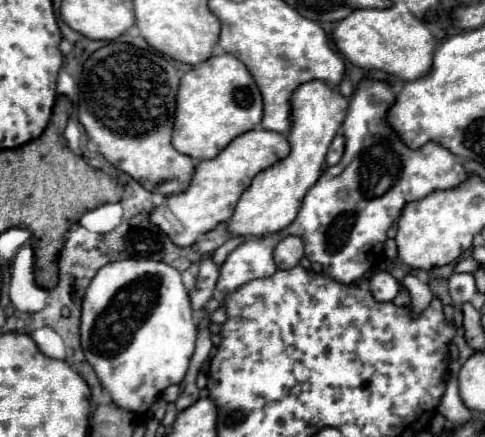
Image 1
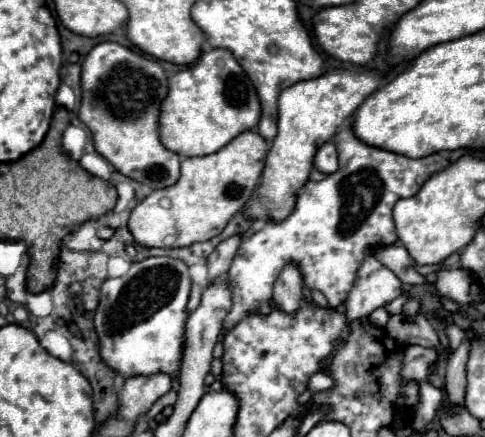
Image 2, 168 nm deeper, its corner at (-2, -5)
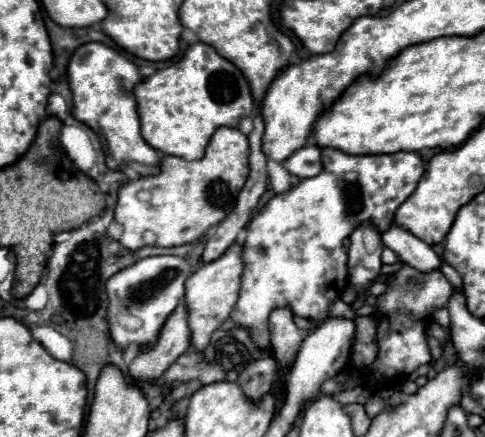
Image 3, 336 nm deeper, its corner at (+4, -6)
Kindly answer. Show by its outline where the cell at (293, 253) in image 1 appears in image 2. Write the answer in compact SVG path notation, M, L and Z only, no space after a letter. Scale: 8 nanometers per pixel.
M286 265L274 283L274 305L288 315L296 313L302 303L302 277L296 265Z

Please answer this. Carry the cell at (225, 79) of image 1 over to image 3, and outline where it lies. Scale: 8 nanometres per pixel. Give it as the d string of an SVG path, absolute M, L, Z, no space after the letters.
M194 44L186 50L186 54L172 64L170 68L158 70L154 76L144 78L136 88L134 88L136 100L138 100L138 114L142 122L142 136L144 140L160 150L162 154L170 156L182 156L184 160L200 160L206 152L206 146L212 138L212 134L220 126L238 126L240 118L252 116L254 112L254 100L248 88L246 78L242 72L230 64L226 58L222 58L212 46L208 44Z

